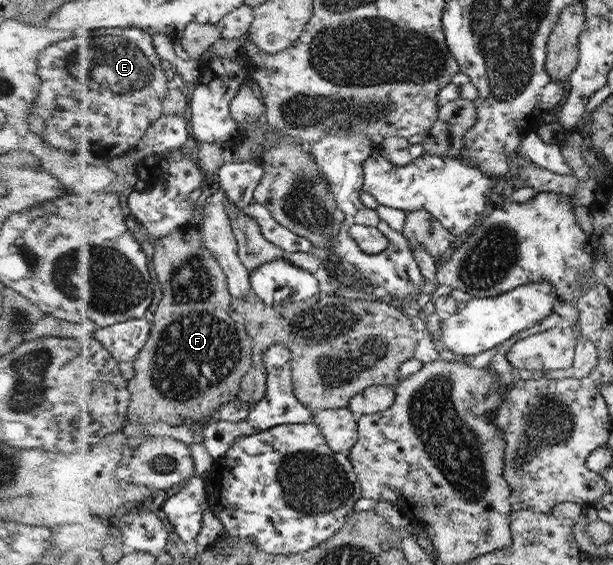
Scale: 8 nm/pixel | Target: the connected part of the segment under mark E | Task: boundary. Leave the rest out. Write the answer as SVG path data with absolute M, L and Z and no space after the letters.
M135 27L126 28L105 28L99 29L92 34L81 34L59 42L51 44L45 50L41 51L38 56L38 75L41 77L41 86L35 104L30 108L30 112L43 118L45 129L42 134L44 141L51 148L58 148L65 152L71 152L79 155L92 155L96 160L103 161L107 158L114 159L115 157L122 157L129 151L135 151L141 142L147 136L150 128L163 116L165 116L163 103L166 102L167 95L170 94L171 85L165 68L163 68L162 56L159 54L154 43L154 36L151 32L145 31Z

